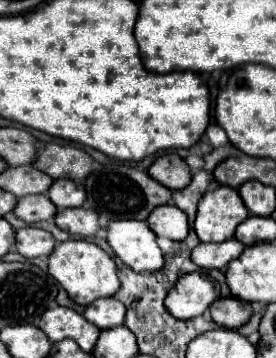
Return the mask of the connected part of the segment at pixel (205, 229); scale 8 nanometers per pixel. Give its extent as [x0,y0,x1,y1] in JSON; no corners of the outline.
[194,186,248,242]

